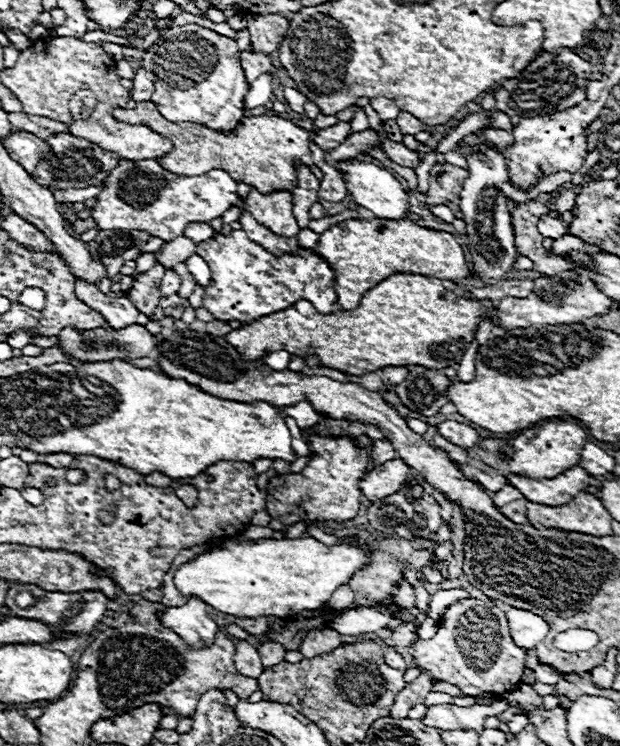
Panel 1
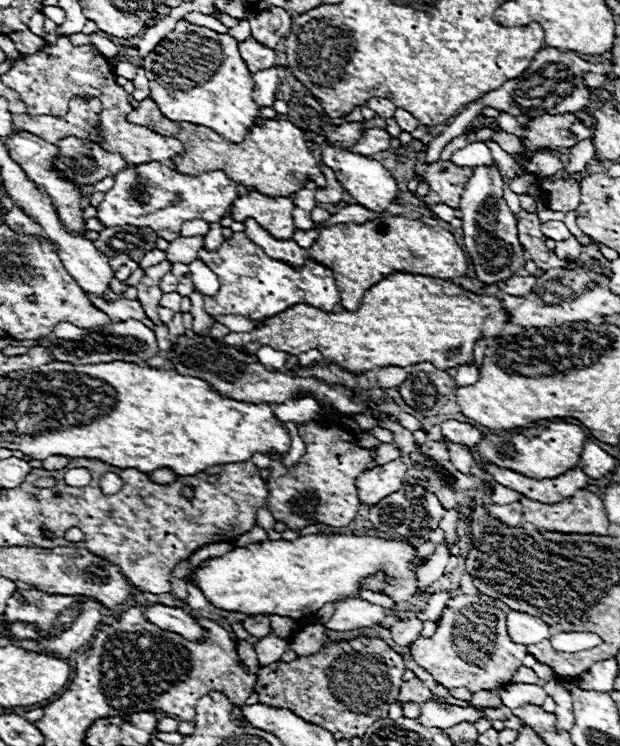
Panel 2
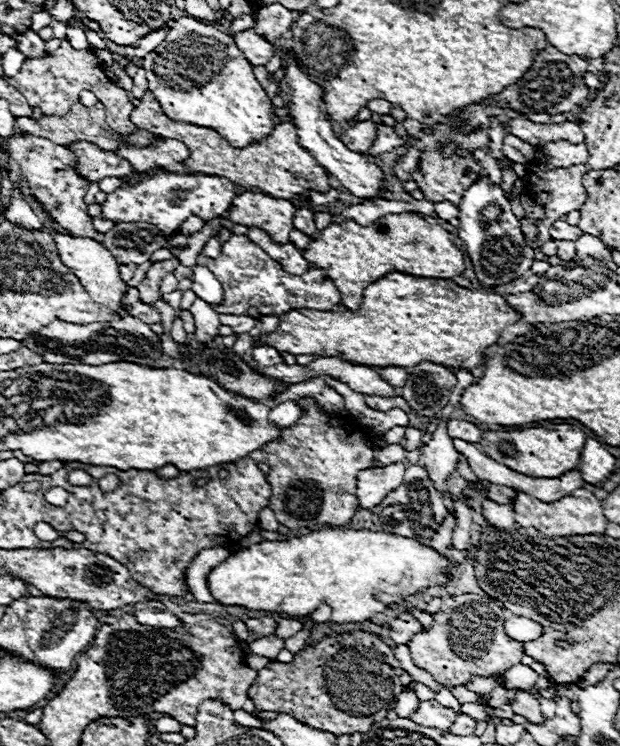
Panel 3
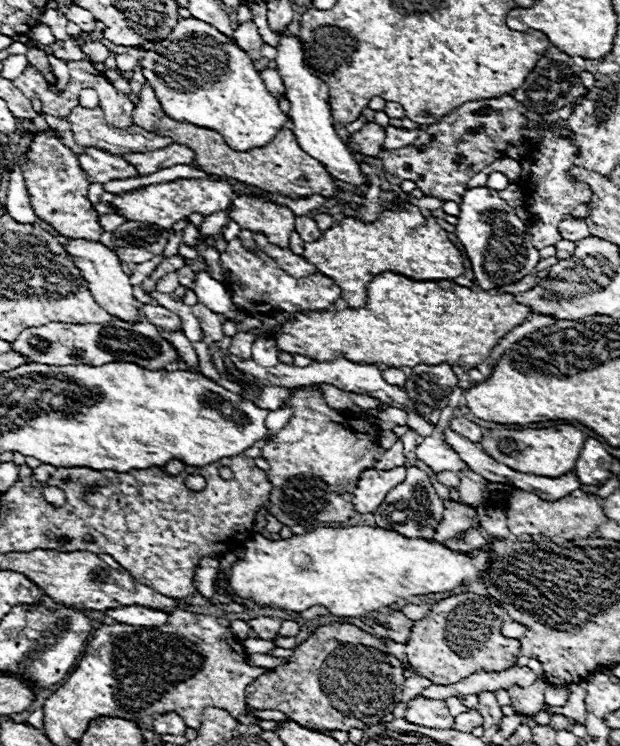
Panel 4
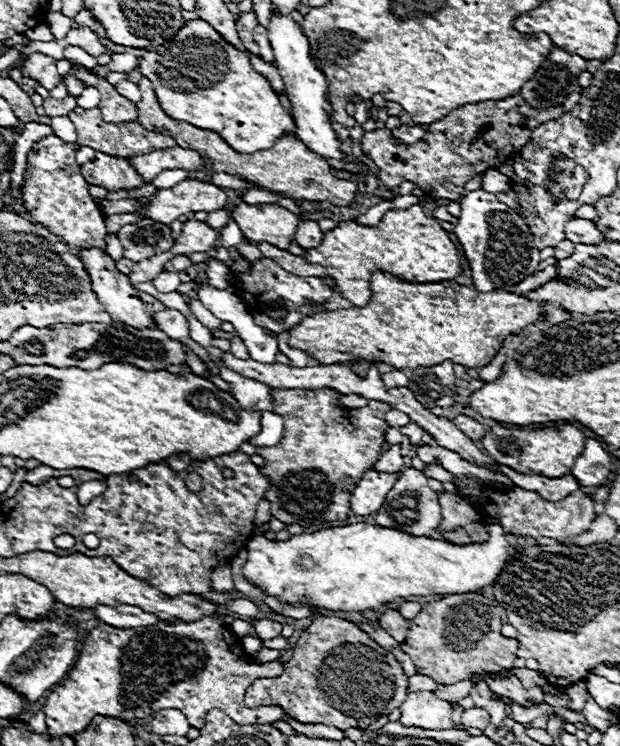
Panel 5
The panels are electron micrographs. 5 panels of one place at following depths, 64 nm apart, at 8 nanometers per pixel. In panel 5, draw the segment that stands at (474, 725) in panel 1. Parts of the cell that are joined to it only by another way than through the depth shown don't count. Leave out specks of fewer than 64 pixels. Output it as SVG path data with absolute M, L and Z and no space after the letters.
M428 690L410 692L406 700L400 704L400 724L424 730L454 728L452 704L440 700L434 692Z

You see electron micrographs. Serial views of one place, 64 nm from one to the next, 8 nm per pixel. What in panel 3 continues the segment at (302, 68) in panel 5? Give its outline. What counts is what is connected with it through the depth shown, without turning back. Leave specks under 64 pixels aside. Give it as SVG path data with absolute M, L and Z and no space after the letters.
M282 52L280 60L282 60L284 80L286 80L288 88L290 88L290 116L292 116L292 122L296 126L296 132L298 132L302 148L308 150L320 162L320 166L324 166L326 172L330 172L330 176L340 180L340 184L344 188L348 188L354 196L358 196L358 198L380 196L382 178L384 178L380 166L368 162L366 156L348 150L342 144L342 140L332 132L332 124L328 120L328 114L322 110L322 106L324 106L324 88L318 86L316 82L312 82L300 70L300 66L298 66L294 56L288 56L286 52Z

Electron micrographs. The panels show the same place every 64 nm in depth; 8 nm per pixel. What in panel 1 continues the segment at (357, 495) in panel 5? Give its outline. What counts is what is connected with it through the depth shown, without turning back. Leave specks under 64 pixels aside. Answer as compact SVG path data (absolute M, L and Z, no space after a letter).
M396 458L396 460L388 460L380 466L376 466L374 470L366 472L360 482L358 482L358 488L362 492L362 496L366 496L370 502L376 502L384 496L390 496L392 492L398 492L402 482L406 480L408 476L408 470L410 466Z

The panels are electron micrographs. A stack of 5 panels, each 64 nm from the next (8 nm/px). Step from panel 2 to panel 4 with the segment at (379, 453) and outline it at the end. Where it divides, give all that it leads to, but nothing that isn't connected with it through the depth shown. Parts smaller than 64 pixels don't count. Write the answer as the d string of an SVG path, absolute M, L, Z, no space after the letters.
M398 440L392 448L388 448L380 454L380 458L376 462L376 470L392 470L392 468L398 468L404 464L406 464L406 458L402 452L402 442Z

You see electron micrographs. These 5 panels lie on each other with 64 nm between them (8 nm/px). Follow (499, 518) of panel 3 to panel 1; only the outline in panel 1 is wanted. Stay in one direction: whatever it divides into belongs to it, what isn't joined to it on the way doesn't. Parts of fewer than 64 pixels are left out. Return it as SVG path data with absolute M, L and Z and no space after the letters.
M524 498L516 500L516 502L510 502L510 504L502 506L500 510L508 520L512 520L516 524L526 524L526 500Z

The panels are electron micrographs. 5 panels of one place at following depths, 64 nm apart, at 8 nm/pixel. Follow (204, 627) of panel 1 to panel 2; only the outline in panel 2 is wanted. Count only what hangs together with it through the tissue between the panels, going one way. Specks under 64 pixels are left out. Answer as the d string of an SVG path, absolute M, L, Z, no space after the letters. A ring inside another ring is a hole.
M188 580L188 606L190 608L204 608L208 604L208 598L204 596L204 592L198 588L198 584ZM150 606L144 612L146 620L156 624L158 628L180 632L188 640L204 640L202 628L192 620L192 616L182 608L170 608L170 606Z

